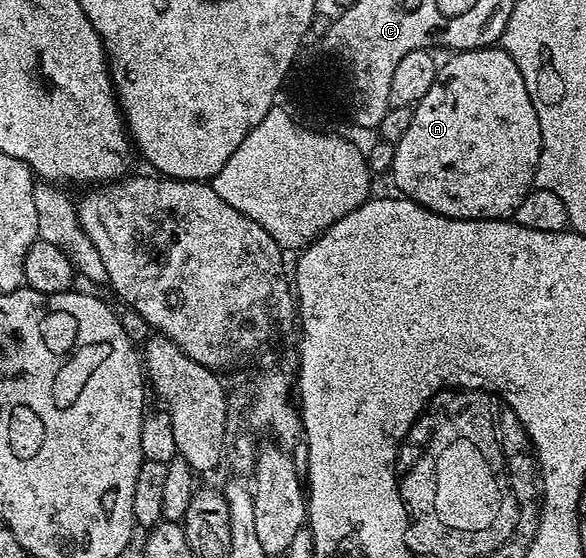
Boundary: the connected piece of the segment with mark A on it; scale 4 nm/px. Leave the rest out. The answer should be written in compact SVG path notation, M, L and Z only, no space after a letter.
M498 45L484 46L482 50L460 50L450 55L447 63L440 65L435 71L433 88L421 96L421 100L415 103L409 128L405 136L394 143L395 155L389 169L390 176L395 177L395 186L400 195L413 199L425 209L431 210L434 214L440 214L446 218L497 218L507 220L512 217L518 205L525 200L526 196L535 186L535 169L539 163L539 157L543 151L541 140L541 124L537 120L537 112L533 108L533 100L529 100L529 88L525 88L525 80L517 64L513 64L513 56L509 56L506 50Z

